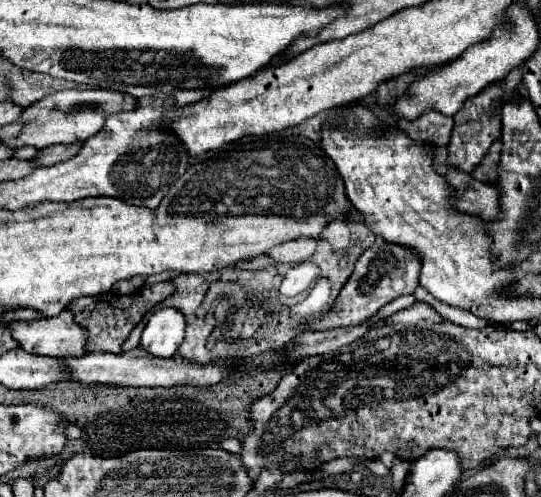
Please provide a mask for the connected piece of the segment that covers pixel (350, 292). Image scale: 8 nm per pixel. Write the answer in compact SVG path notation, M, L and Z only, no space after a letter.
M378 239L372 247L368 247L356 261L354 273L350 275L348 283L342 287L334 307L322 315L322 319L312 321L312 329L332 329L340 325L358 325L368 321L372 315L376 315L384 305L398 299L400 295L414 293L418 287L420 277L420 255L410 249L396 243L388 243L384 239Z

